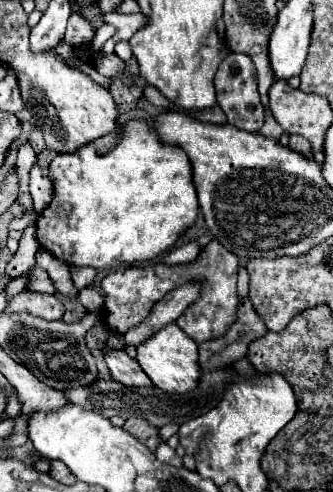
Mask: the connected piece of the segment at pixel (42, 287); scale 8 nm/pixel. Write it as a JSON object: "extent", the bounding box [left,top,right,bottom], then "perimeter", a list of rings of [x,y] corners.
{"extent":[25,267,55,293],"perimeter":[[[33,267],[29,271],[29,283],[25,289],[37,291],[37,293],[55,293],[55,287],[53,287],[49,275],[41,267]]]}

